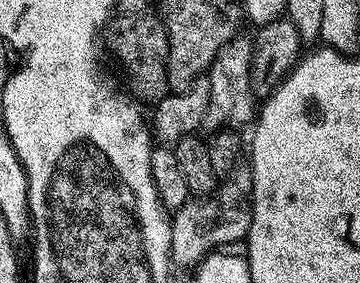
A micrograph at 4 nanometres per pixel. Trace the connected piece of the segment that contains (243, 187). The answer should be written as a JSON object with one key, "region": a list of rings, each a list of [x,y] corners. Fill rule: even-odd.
{"region":[[[236,165],[226,176],[216,185],[214,191],[206,196],[192,196],[188,198],[187,203],[182,206],[180,210],[174,211],[171,220],[171,257],[180,267],[190,266],[194,267],[200,263],[207,254],[211,251],[218,251],[220,248],[231,248],[234,242],[242,243],[246,239],[247,233],[249,232],[249,224],[251,223],[251,197],[253,196],[253,176],[251,175],[250,169],[246,165]]]}

